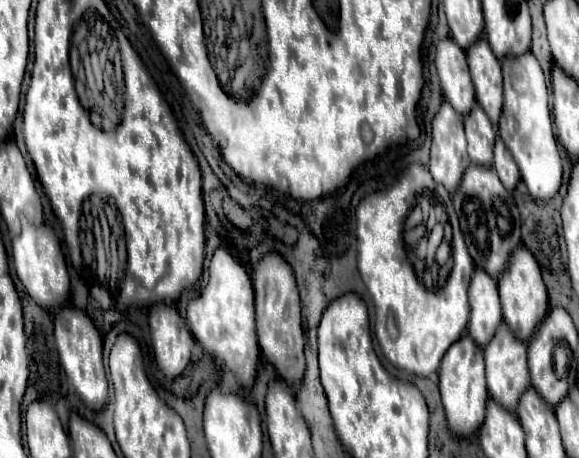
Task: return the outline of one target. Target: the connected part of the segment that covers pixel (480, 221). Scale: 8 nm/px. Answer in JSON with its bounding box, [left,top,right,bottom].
[453,164,521,278]

